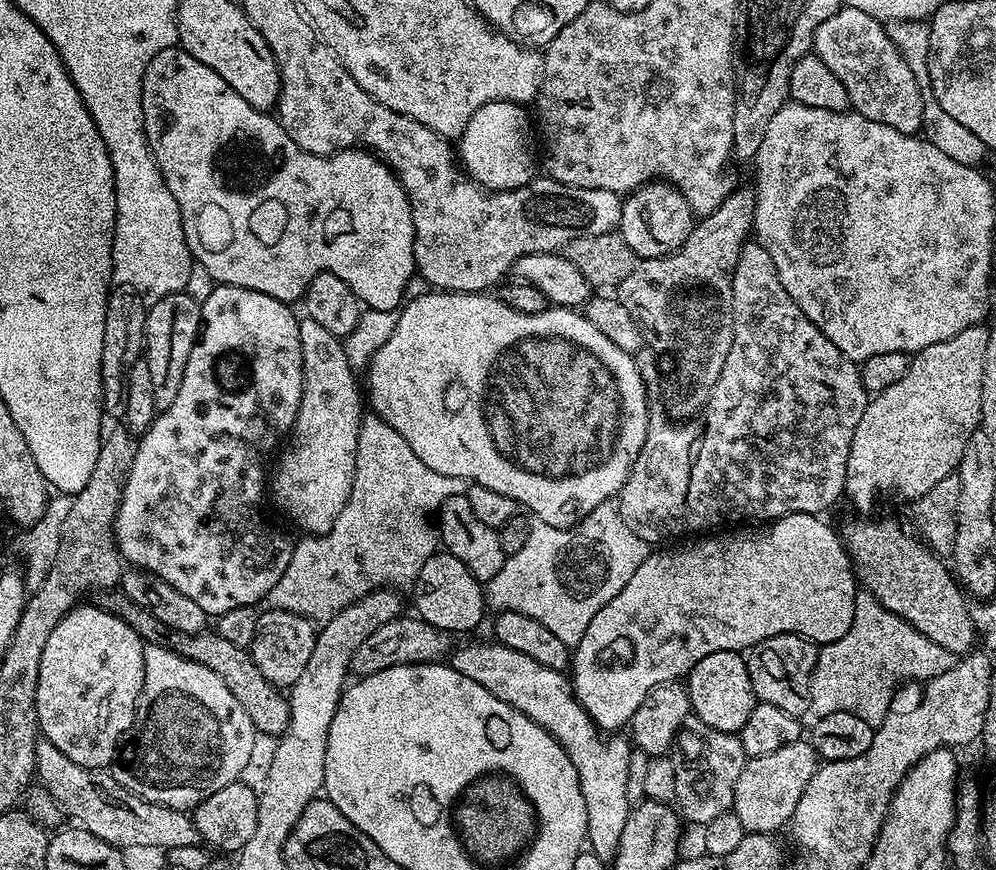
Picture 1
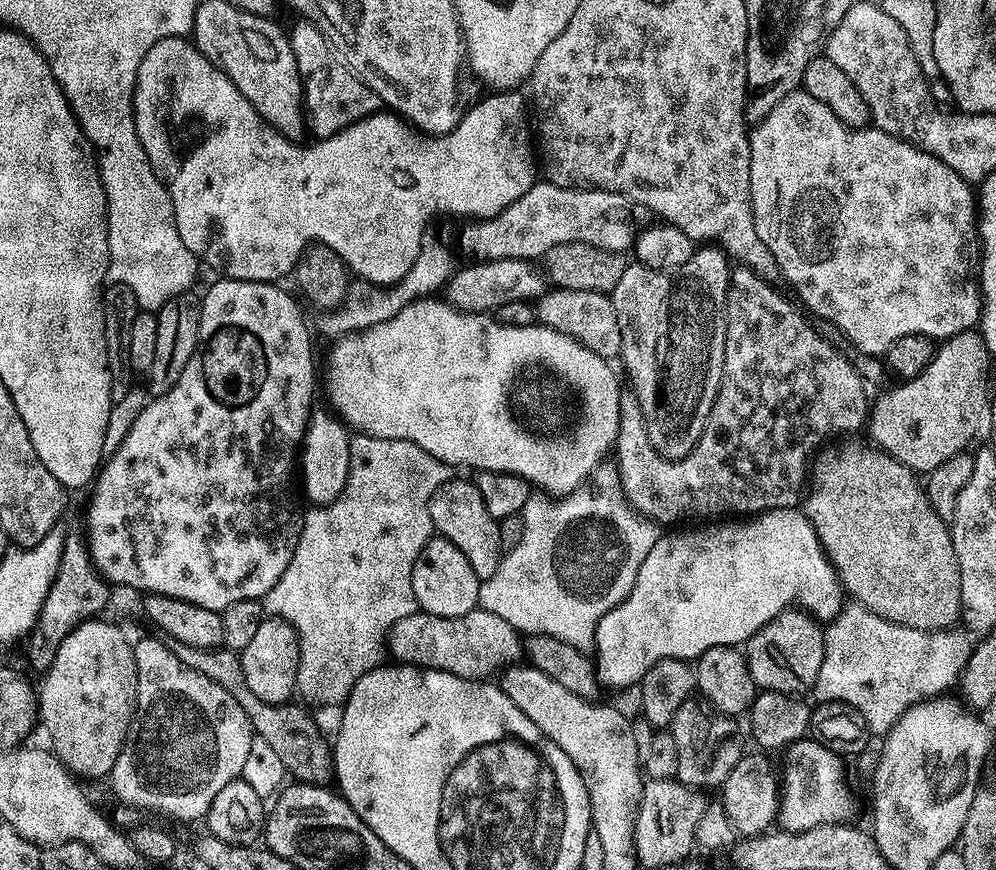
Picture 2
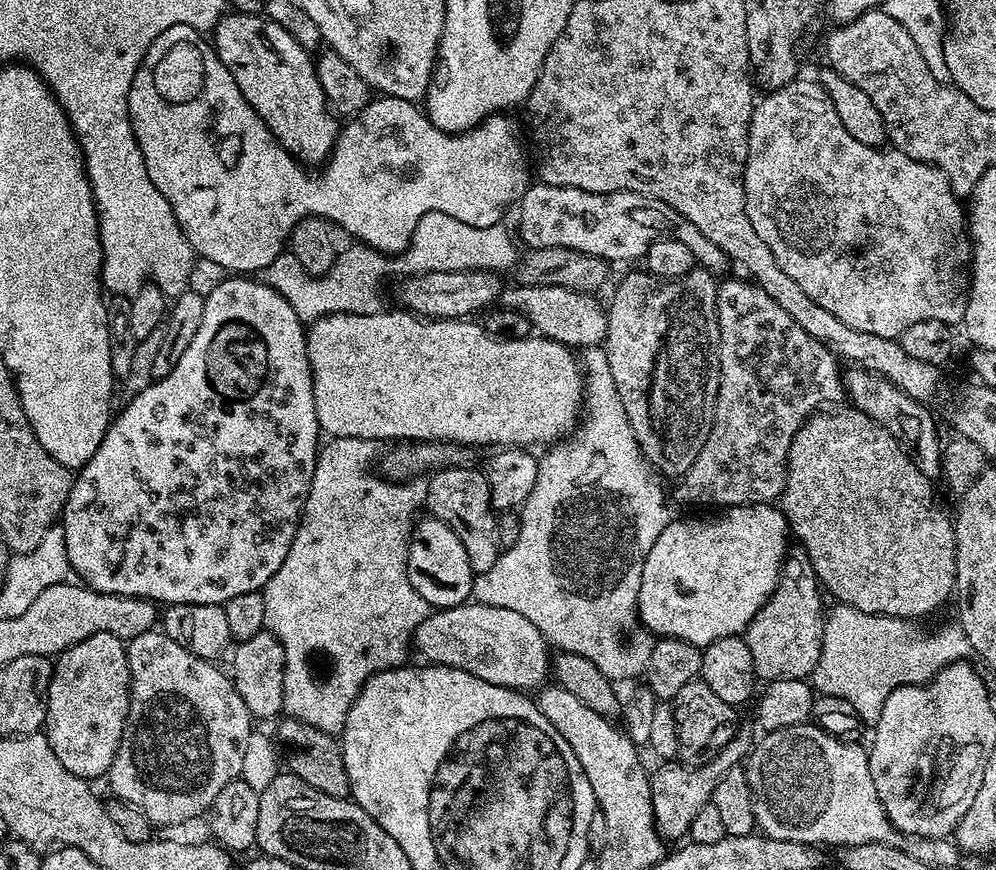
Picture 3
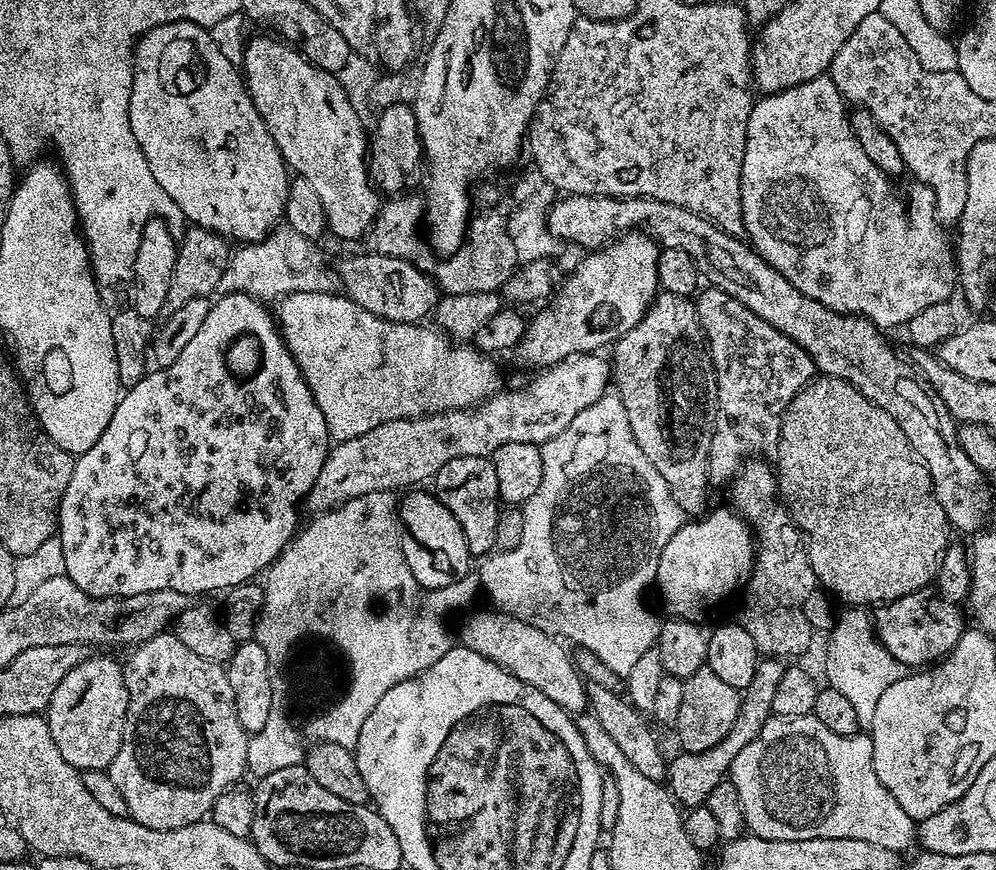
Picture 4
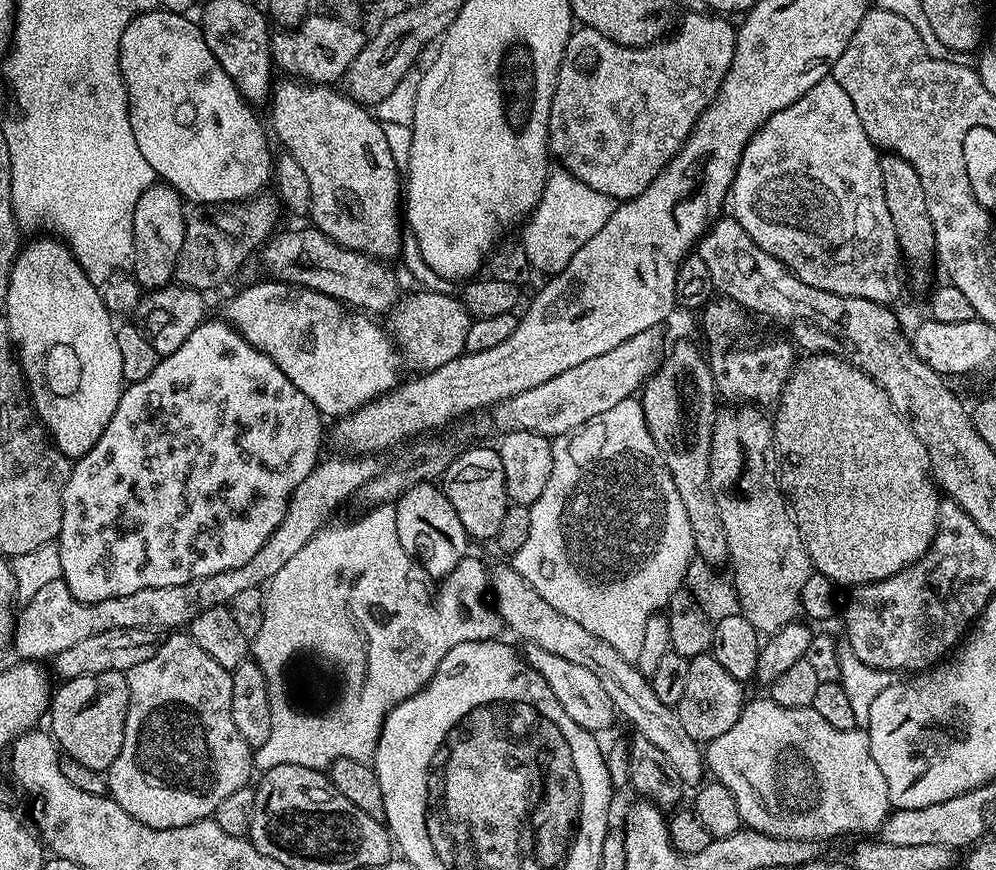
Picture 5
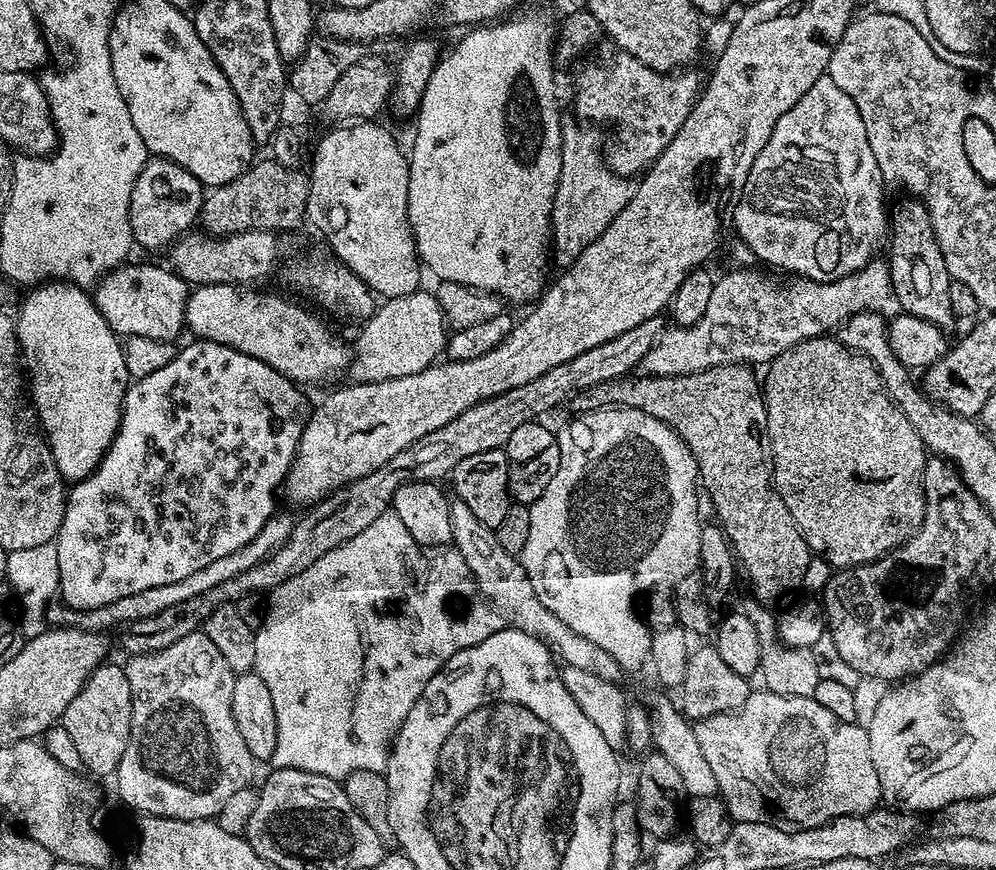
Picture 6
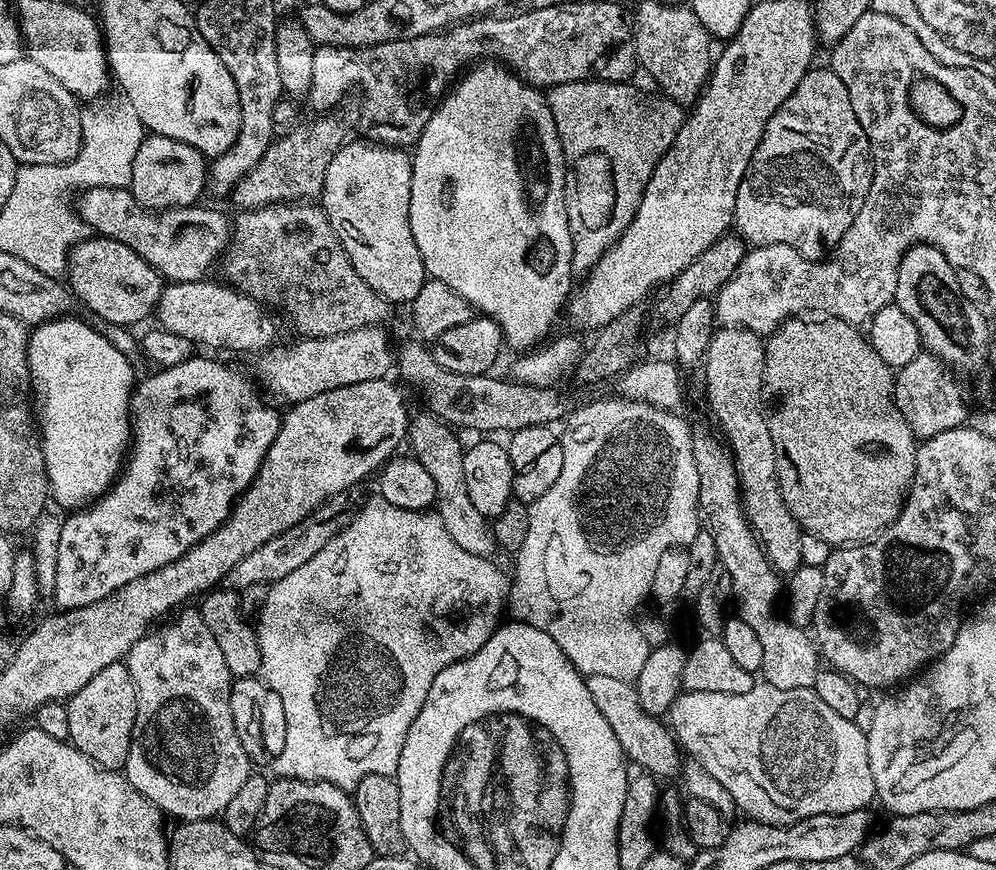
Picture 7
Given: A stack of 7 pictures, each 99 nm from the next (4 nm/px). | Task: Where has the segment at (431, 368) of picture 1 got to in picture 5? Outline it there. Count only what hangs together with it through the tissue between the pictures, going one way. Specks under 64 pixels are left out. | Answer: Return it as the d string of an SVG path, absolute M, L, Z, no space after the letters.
M264 278L261 284L252 284L237 296L230 297L224 304L222 316L242 338L246 338L246 342L250 342L250 346L276 363L278 370L282 370L282 374L286 374L286 378L290 378L290 382L294 382L294 386L314 402L321 417L347 417L385 393L392 392L400 380L402 357L393 337L383 327L380 329L371 315L353 310L312 288Z

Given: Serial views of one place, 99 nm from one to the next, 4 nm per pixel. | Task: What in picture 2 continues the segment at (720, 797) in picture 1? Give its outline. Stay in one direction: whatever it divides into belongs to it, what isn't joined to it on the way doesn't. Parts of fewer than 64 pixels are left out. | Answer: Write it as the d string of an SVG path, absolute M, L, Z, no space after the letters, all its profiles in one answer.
M689 698L686 702L682 702L682 706L678 706L678 714L674 714L670 725L674 746L678 746L678 770L675 779L695 790L712 787L715 789L717 786L723 785L724 779L728 777L728 768L724 766L711 768L708 763L715 758L716 751L731 738L736 723L737 721L733 717L716 711L703 698Z

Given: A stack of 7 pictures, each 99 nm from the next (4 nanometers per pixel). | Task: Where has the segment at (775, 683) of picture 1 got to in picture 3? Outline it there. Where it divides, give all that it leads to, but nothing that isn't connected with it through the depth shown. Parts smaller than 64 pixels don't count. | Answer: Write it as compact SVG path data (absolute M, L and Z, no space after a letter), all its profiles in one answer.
M789 555L782 565L780 580L772 596L758 614L754 614L742 633L746 646L750 646L750 658L754 658L754 670L761 681L808 680L811 677L822 654L826 619L826 607L820 596L822 589L807 556Z

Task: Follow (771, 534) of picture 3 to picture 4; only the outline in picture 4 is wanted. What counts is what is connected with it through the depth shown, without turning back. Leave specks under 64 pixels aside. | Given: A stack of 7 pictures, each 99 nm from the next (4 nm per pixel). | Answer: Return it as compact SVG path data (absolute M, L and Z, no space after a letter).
M731 507L715 508L681 524L674 538L666 542L666 550L662 550L656 571L656 584L673 617L699 617L703 608L726 599L736 587L739 589L747 585L752 574L756 558L752 529Z

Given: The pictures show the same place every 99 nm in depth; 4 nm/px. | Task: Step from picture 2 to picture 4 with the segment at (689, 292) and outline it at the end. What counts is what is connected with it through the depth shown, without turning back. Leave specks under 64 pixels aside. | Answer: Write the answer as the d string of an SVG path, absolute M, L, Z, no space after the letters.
M661 291L646 310L644 317L638 322L638 326L634 326L634 330L630 330L627 334L620 337L611 352L610 360L614 365L614 388L622 398L622 406L626 406L626 418L630 418L630 430L634 434L634 442L638 442L638 446L642 446L642 454L646 454L646 458L650 458L650 462L654 462L655 468L658 469L658 474L662 474L662 478L666 478L666 486L670 490L674 502L678 502L678 506L683 510L685 517L699 518L705 515L710 508L710 503L708 504L710 442L712 441L712 428L718 419L717 413L714 411L716 403L716 371L712 365L712 356L708 352L704 331L700 329L695 303L689 297Z

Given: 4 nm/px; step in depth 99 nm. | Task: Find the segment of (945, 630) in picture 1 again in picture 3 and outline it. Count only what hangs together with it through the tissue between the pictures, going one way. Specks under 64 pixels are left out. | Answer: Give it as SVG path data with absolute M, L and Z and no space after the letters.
M845 406L845 408L840 409L839 408L840 407L837 407L835 410L817 411L815 414L809 416L808 419L805 420L803 426L801 426L801 428L798 430L798 434L794 434L792 445L788 451L788 473L784 479L784 493L780 495L779 503L782 505L782 511L784 515L788 517L788 527L790 529L791 535L795 537L795 539L797 536L797 538L800 539L802 543L804 543L804 548L802 548L803 555L807 556L808 561L812 564L812 569L814 570L814 574L816 575L816 579L821 589L823 589L827 595L829 592L829 594L834 598L833 601L839 602L841 604L848 604L854 610L862 610L866 614L874 614L875 616L895 616L905 622L916 622L916 619L918 619L919 616L928 616L931 614L931 612L938 611L939 608L947 602L948 595L953 595L954 589L956 587L956 525L954 523L953 517L951 515L947 516L947 514L944 513L942 509L940 509L939 502L936 501L934 497L932 497L933 481L926 474L922 474L922 470L920 467L918 467L918 465L916 465L916 461L908 455L904 445L901 444L895 436L891 436L891 434L886 431L886 429L874 418L870 418L864 412L860 412L851 406Z

